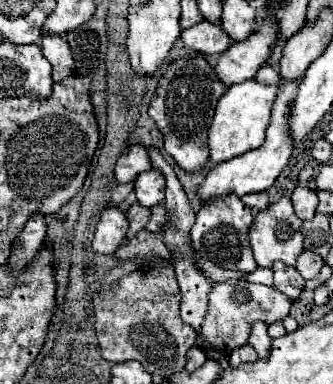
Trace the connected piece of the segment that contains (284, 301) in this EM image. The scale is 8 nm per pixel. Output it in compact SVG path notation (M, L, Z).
M247 278L237 282L223 282L211 288L209 312L205 316L201 336L207 340L211 348L221 350L223 354L229 356L237 346L247 344L249 330L255 320L273 324L277 320L283 320L289 314L289 308L291 308L291 300L275 288L269 288L263 284L251 284L247 282Z

